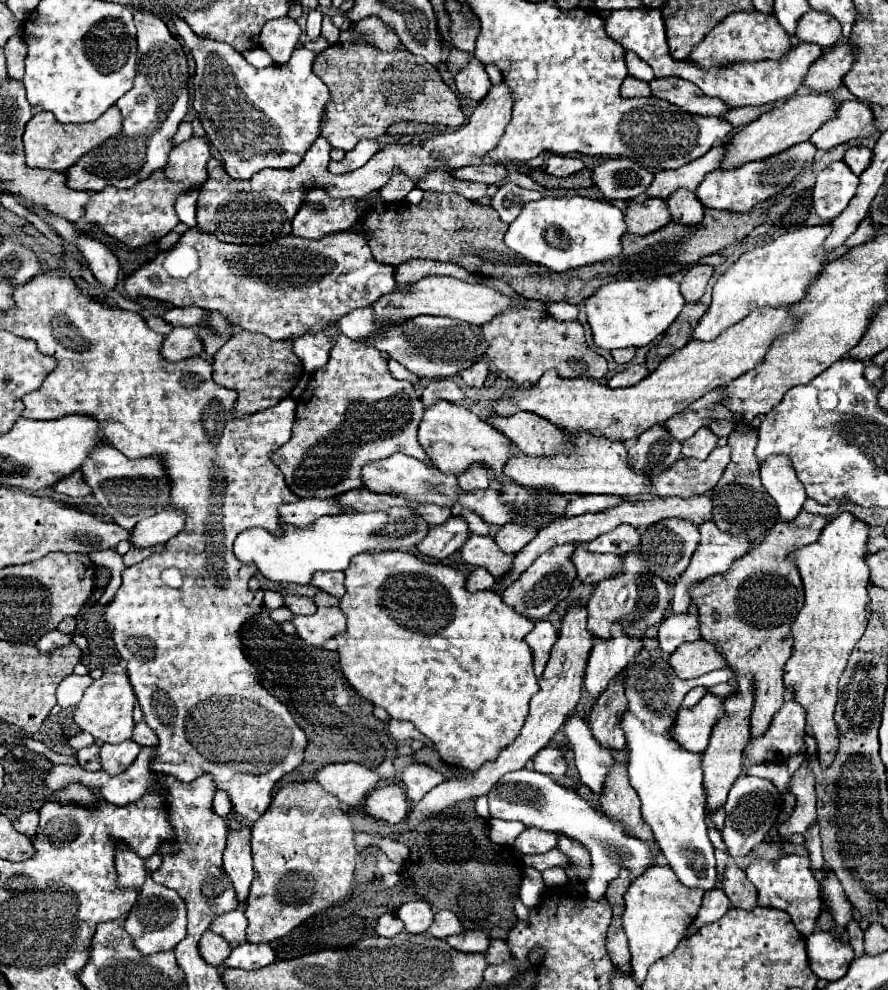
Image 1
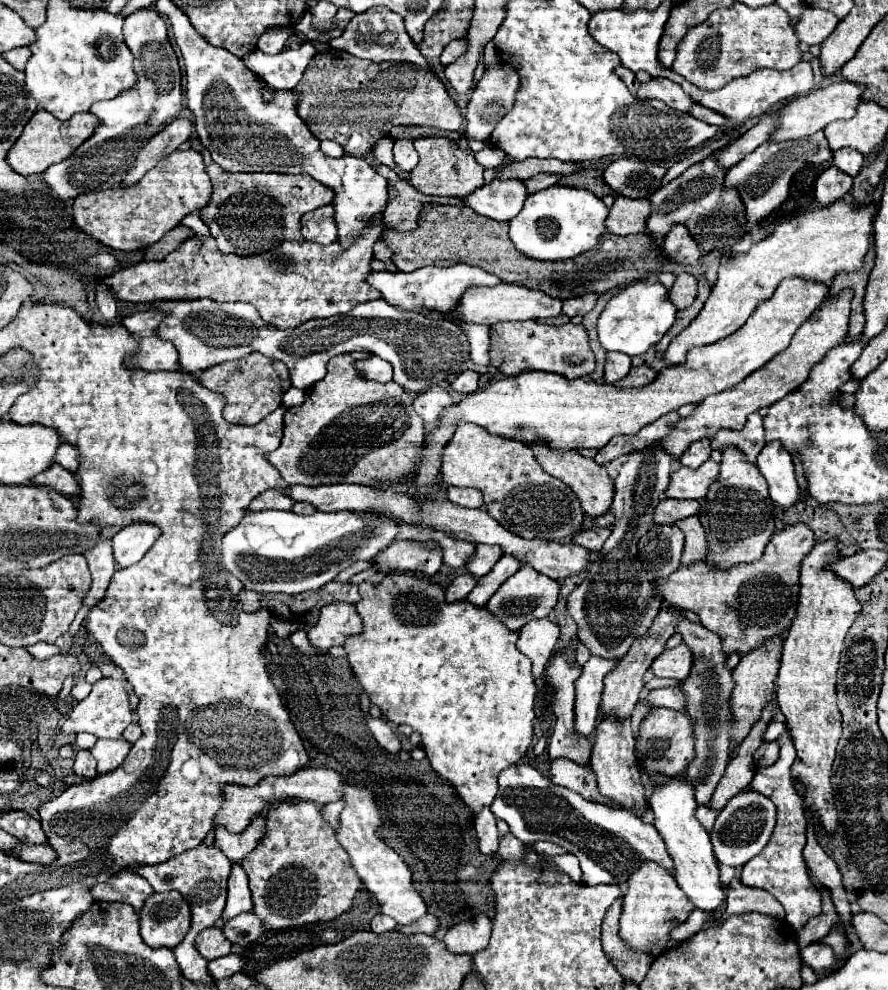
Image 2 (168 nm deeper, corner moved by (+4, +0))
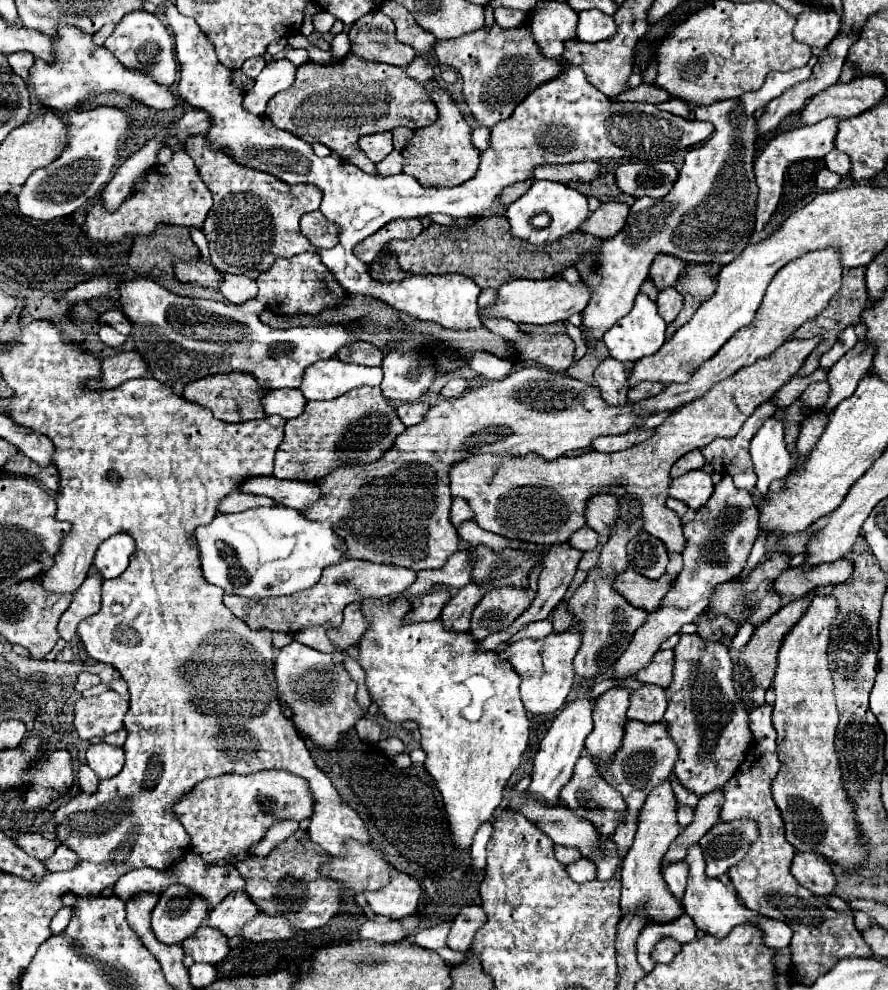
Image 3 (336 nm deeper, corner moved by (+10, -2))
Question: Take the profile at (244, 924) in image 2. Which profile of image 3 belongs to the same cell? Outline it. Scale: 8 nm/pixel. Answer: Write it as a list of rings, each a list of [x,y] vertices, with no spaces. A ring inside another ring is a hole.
[[[258,914],[256,920],[248,922],[248,926],[244,926],[242,936],[250,938],[252,942],[268,942],[268,940],[288,940],[296,932],[298,930],[282,916]]]

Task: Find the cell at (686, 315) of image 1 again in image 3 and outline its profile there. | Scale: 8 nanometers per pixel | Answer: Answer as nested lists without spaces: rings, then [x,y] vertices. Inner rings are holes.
[[[686,264],[682,278],[678,278],[676,282],[676,290],[682,292],[684,306],[676,316],[676,320],[668,324],[668,330],[666,330],[668,338],[672,338],[674,332],[682,328],[690,320],[690,316],[700,308],[700,304],[714,294],[716,284],[718,280],[716,280],[714,264]]]

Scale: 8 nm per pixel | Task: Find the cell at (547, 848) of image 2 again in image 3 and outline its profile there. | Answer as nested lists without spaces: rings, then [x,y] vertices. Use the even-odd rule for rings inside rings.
[[[556,846],[556,858],[558,858],[558,862],[562,862],[562,864],[572,864],[572,862],[580,860],[580,858],[582,858],[582,854],[580,854],[580,850],[578,850],[578,848]]]

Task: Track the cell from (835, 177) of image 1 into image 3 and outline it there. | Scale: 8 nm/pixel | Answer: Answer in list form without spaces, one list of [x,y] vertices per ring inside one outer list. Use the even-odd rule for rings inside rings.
[[[828,168],[820,170],[820,172],[818,172],[818,176],[816,176],[816,186],[818,186],[820,190],[824,190],[824,192],[836,190],[836,188],[838,188],[838,184],[840,184],[840,176],[838,176],[838,174],[834,174],[834,172],[830,172]]]

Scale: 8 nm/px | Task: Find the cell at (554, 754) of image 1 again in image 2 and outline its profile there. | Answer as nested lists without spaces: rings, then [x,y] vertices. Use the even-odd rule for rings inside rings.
[[[554,758],[550,762],[548,778],[558,786],[578,792],[586,800],[602,802],[602,798],[598,798],[598,786],[594,782],[594,774],[590,774],[588,766],[578,766],[576,762],[570,762],[566,758]]]

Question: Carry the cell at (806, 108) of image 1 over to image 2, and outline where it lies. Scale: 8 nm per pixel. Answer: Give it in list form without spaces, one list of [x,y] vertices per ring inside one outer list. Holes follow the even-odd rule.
[[[842,80],[842,82],[826,84],[824,88],[812,90],[812,92],[806,94],[806,96],[798,96],[798,98],[792,98],[792,100],[784,102],[784,104],[780,106],[780,112],[778,112],[778,128],[770,134],[768,142],[798,140],[798,138],[804,138],[804,136],[812,136],[814,132],[822,130],[824,126],[828,126],[828,124],[834,122],[834,120],[852,118],[854,112],[856,112],[856,106],[858,106],[858,102],[860,102],[862,92],[864,92],[864,86],[850,84],[850,82]]]

